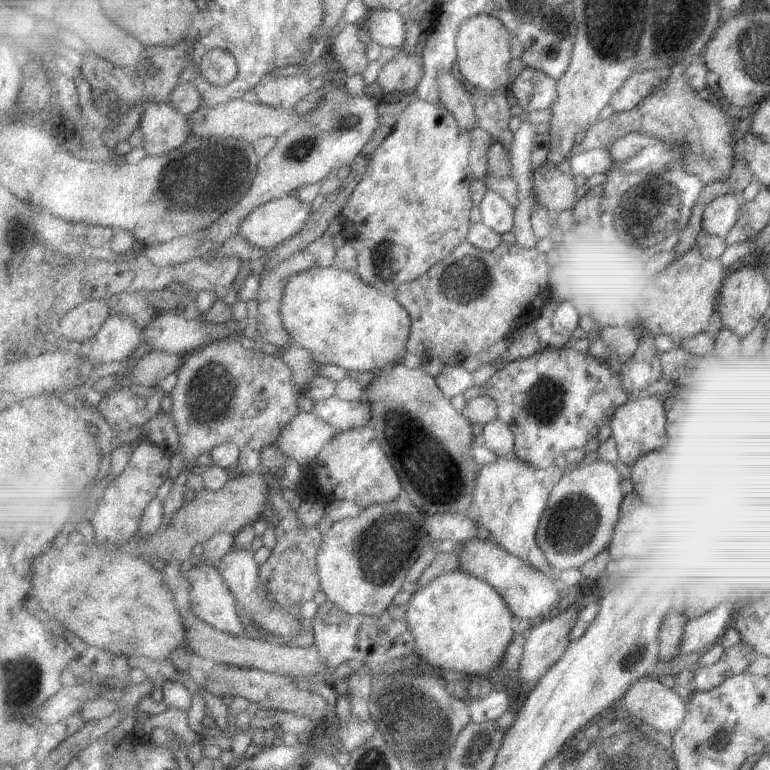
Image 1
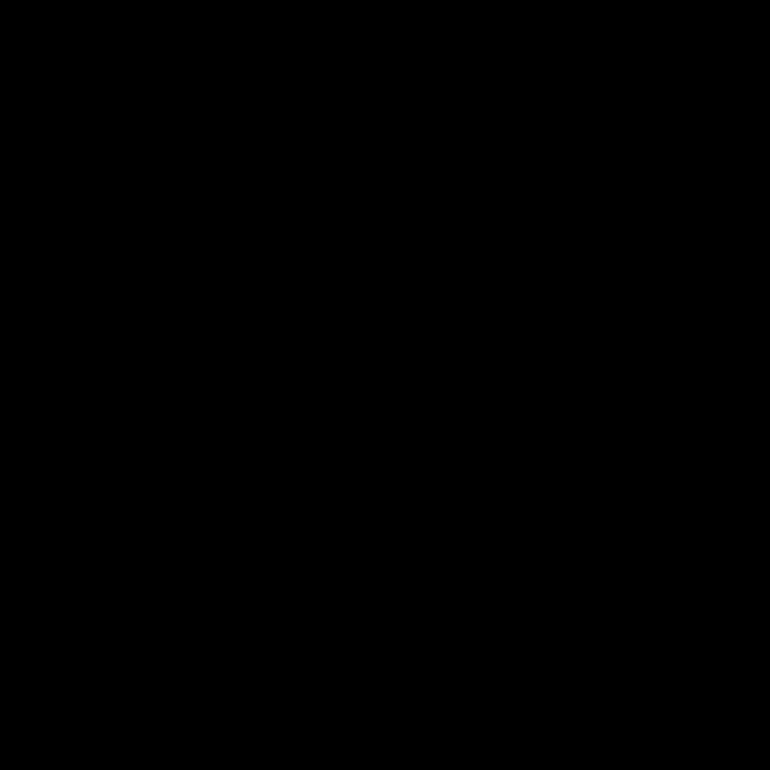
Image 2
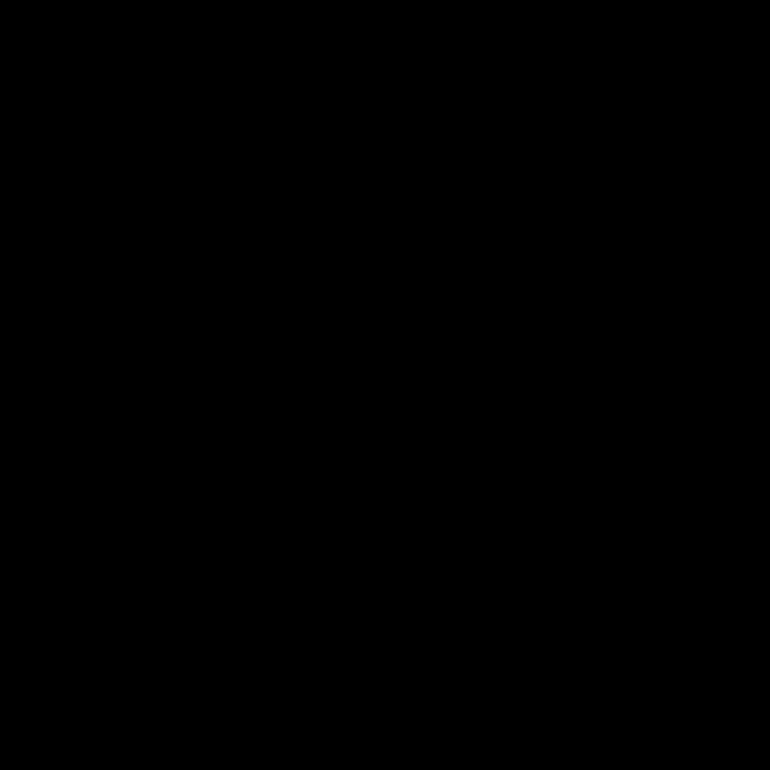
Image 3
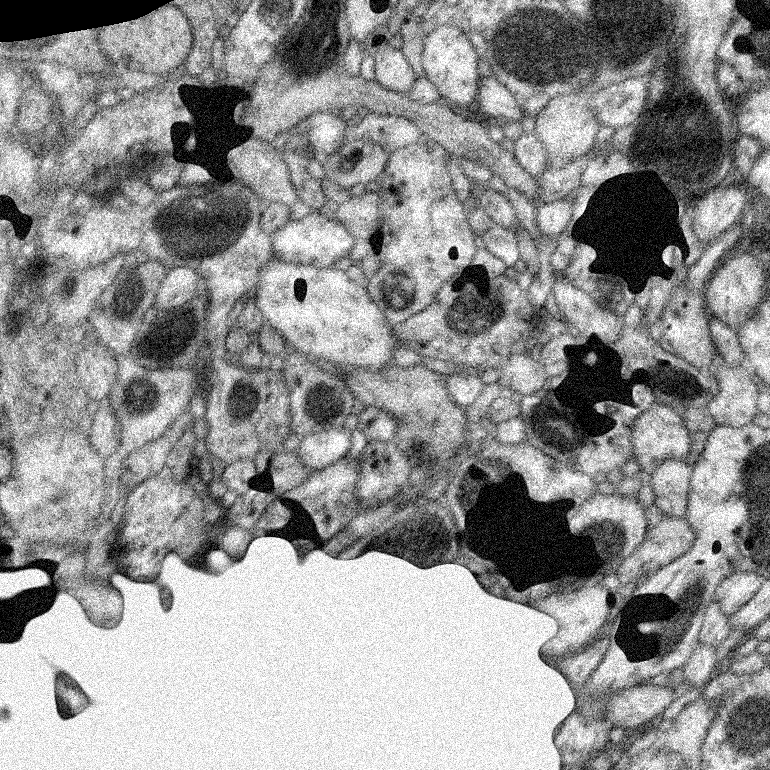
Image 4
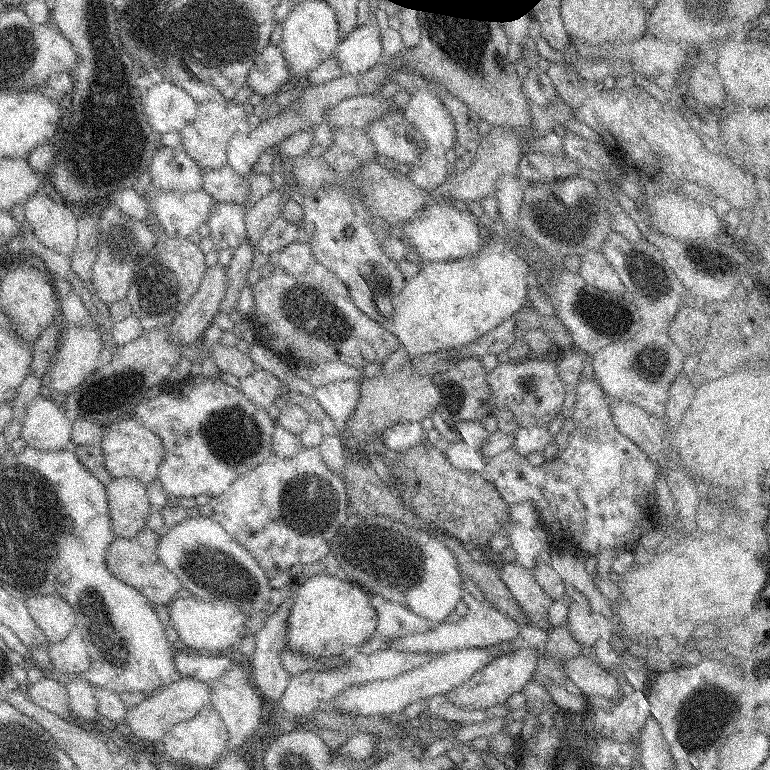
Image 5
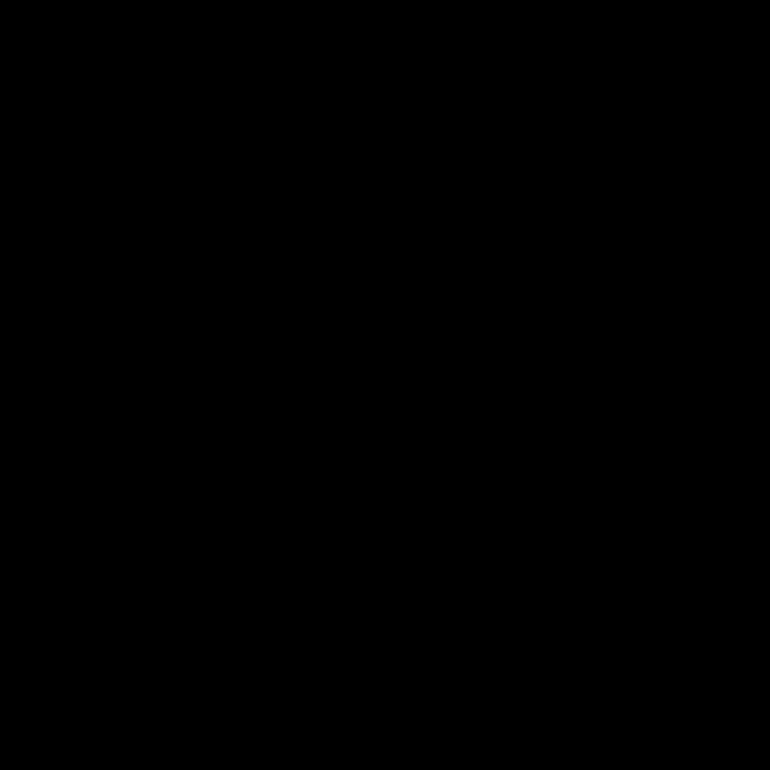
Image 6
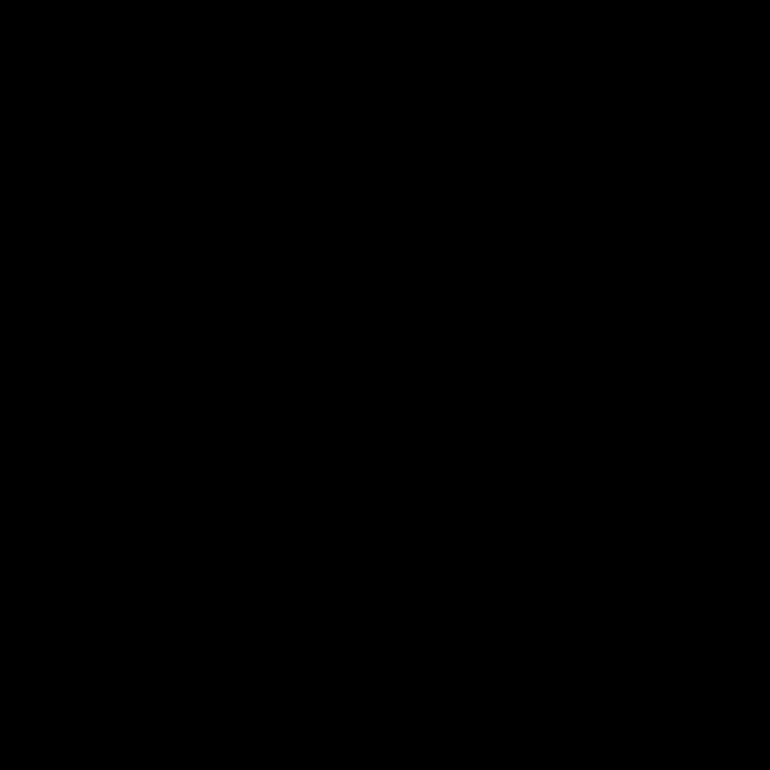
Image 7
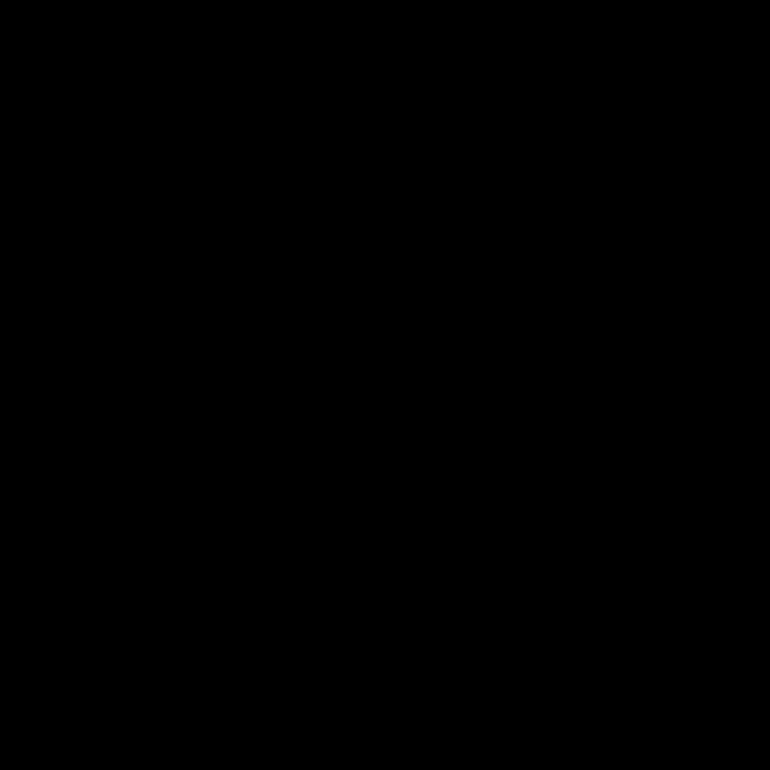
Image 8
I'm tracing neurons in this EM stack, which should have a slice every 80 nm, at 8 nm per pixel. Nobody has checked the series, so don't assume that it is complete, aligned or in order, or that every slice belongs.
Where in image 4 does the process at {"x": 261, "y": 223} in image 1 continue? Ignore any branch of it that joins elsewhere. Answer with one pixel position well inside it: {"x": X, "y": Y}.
{"x": 318, "y": 241}

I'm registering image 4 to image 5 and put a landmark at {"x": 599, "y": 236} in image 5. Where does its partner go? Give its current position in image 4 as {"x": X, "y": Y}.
{"x": 174, "y": 249}

